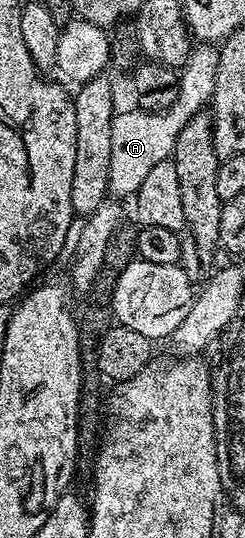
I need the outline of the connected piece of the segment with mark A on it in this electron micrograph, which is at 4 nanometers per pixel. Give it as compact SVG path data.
M202 42L191 51L186 67L180 72L178 100L165 112L119 111L112 122L112 162L108 166L110 192L115 197L133 197L140 190L144 178L158 162L171 159L178 135L197 112L203 111L213 101L218 69L218 48L213 43Z

